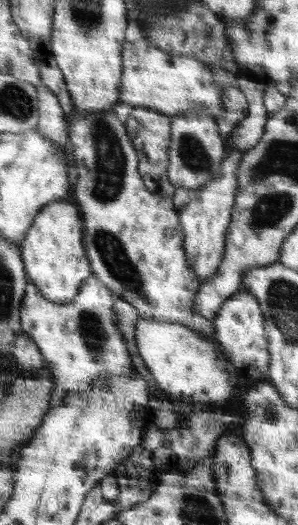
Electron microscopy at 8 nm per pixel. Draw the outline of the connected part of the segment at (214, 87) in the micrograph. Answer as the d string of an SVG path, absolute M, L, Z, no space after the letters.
M134 34L123 47L125 71L121 81L121 102L156 110L170 117L184 112L202 110L214 116L225 111L222 89L215 83L213 70L204 62L190 56L174 56L158 49L142 36Z

